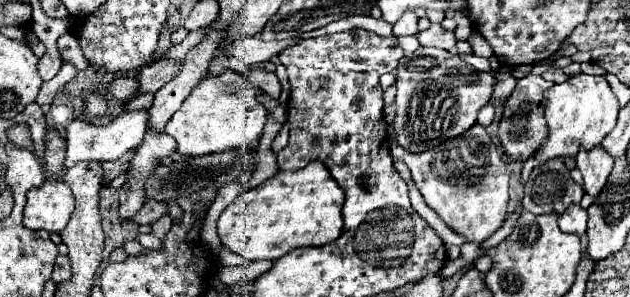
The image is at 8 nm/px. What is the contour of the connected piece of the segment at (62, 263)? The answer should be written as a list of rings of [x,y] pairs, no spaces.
[[[58,255],[56,257],[56,263],[54,263],[52,275],[62,275],[62,281],[64,279],[70,279],[70,259],[64,257],[64,255]]]

